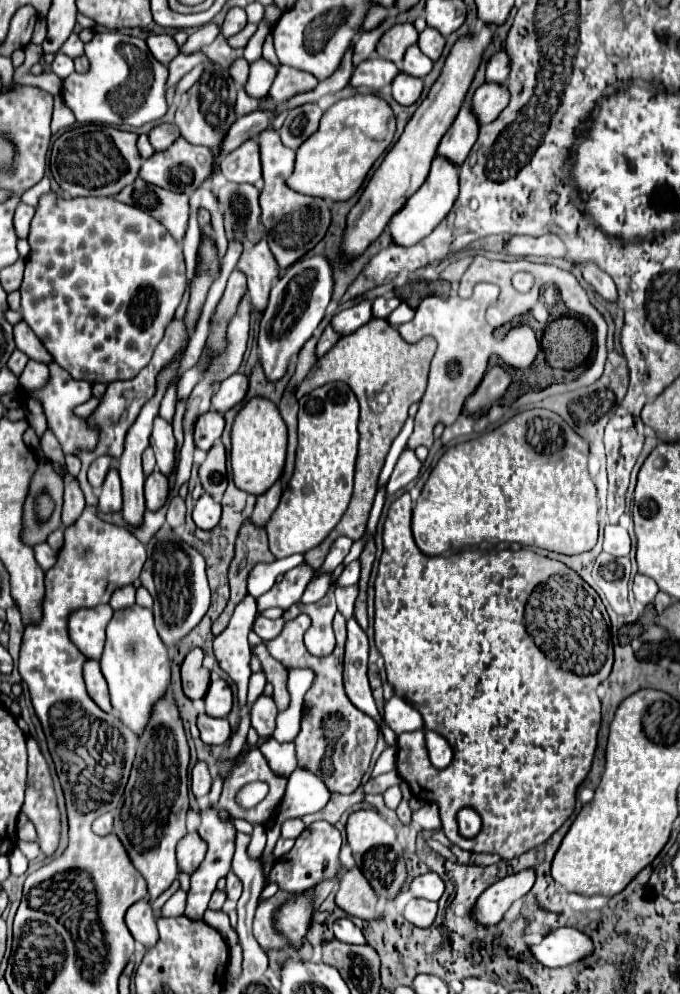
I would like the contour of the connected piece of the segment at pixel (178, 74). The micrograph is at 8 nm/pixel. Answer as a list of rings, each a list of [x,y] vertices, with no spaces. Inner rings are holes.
[[[179,54],[177,58],[173,58],[169,62],[169,78],[165,82],[167,88],[173,88],[191,68],[195,68],[197,64],[203,62],[203,54],[191,54],[191,56],[183,56]]]

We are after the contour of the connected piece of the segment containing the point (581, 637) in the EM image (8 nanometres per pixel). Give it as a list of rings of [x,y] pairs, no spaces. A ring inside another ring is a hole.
[[[405,492],[391,504],[389,516],[387,516],[387,522],[383,528],[385,550],[383,550],[383,556],[379,562],[379,574],[375,580],[375,646],[385,660],[387,682],[393,686],[395,696],[405,698],[407,702],[417,706],[423,716],[425,730],[439,732],[451,744],[451,748],[455,752],[455,764],[451,764],[445,770],[437,770],[429,762],[429,756],[427,756],[425,732],[407,732],[397,738],[397,748],[399,748],[397,772],[399,772],[399,776],[403,776],[407,780],[407,784],[411,786],[411,792],[417,800],[435,800],[439,804],[443,832],[453,844],[457,844],[459,848],[469,850],[469,852],[497,854],[503,860],[513,860],[513,858],[529,852],[531,848],[537,848],[543,842],[547,842],[551,838],[551,834],[557,832],[561,828],[561,824],[575,810],[575,792],[591,768],[591,760],[593,760],[595,746],[597,746],[597,732],[599,732],[599,724],[601,724],[601,702],[599,702],[595,690],[609,676],[611,664],[613,664],[613,644],[609,646],[611,634],[609,634],[609,626],[607,626],[609,616],[605,612],[605,606],[603,606],[599,594],[587,582],[583,582],[583,578],[579,578],[577,572],[571,572],[565,564],[545,558],[545,556],[539,556],[531,550],[523,550],[523,548],[517,552],[513,552],[513,550],[487,550],[487,552],[465,550],[465,552],[453,554],[449,558],[425,556],[417,548],[413,534],[411,534],[411,510],[413,510],[411,498]],[[463,806],[475,808],[483,818],[481,832],[473,840],[467,840],[467,842],[459,834],[457,820],[455,820],[457,810]]]

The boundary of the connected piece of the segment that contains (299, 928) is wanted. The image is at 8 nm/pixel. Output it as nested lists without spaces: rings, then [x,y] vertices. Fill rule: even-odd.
[[[299,896],[283,904],[277,912],[277,930],[283,932],[293,946],[301,944],[301,938],[307,934],[311,924],[311,900],[307,896]]]

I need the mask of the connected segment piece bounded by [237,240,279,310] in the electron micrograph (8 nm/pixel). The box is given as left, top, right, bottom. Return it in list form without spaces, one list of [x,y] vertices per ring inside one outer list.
[[[259,240],[257,244],[243,250],[237,262],[237,270],[241,270],[247,276],[247,286],[249,286],[249,296],[251,296],[253,306],[257,310],[265,310],[271,284],[279,276],[277,262],[267,242]]]

